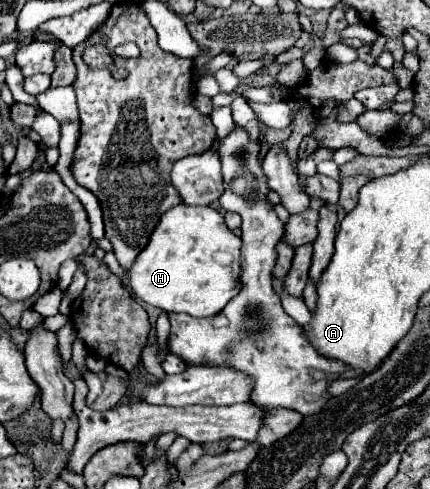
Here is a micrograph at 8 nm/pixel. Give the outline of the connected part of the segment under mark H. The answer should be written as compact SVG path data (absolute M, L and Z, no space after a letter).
M178 204L164 214L148 246L130 270L130 290L146 304L164 312L184 312L208 318L224 310L240 290L240 238L232 234L224 216L210 206Z

